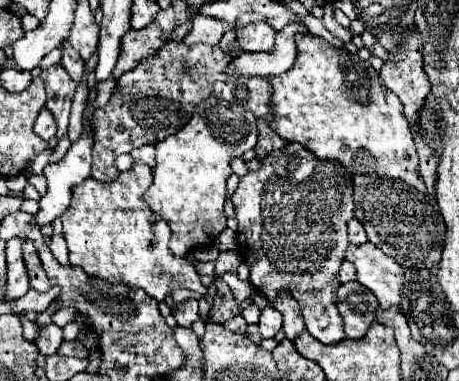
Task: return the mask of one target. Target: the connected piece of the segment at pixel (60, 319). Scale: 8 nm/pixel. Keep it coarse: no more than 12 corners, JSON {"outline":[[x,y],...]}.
{"outline":[[64,307],[52,317],[56,325],[64,327],[74,321],[78,311]]}

